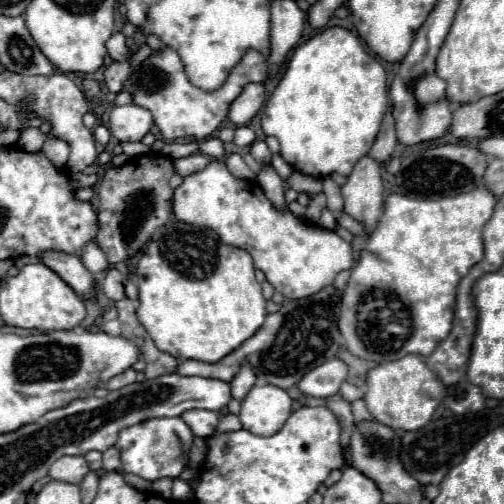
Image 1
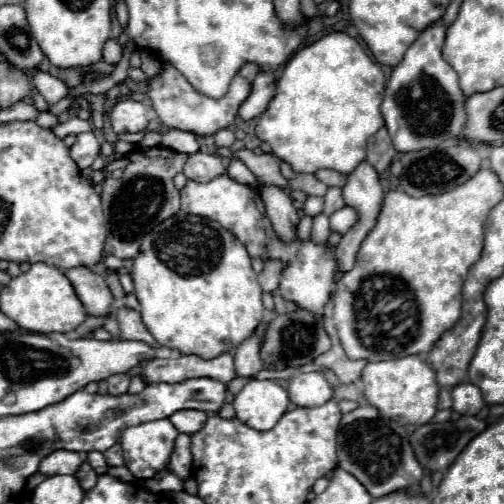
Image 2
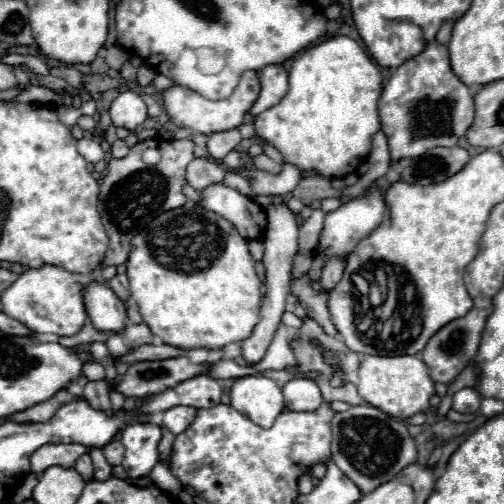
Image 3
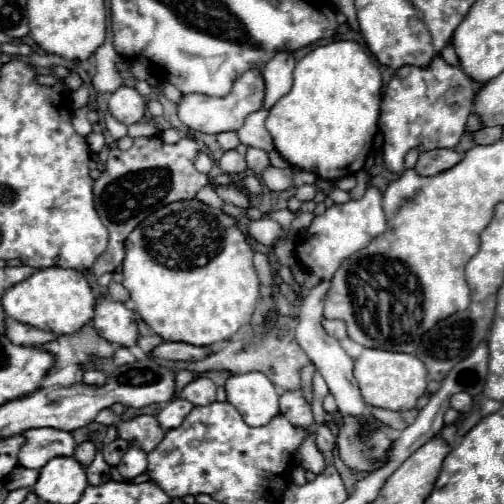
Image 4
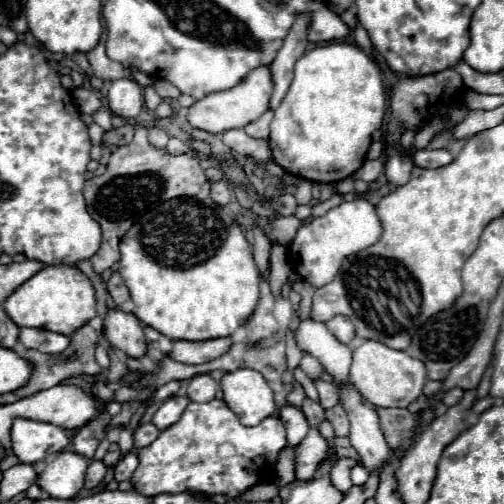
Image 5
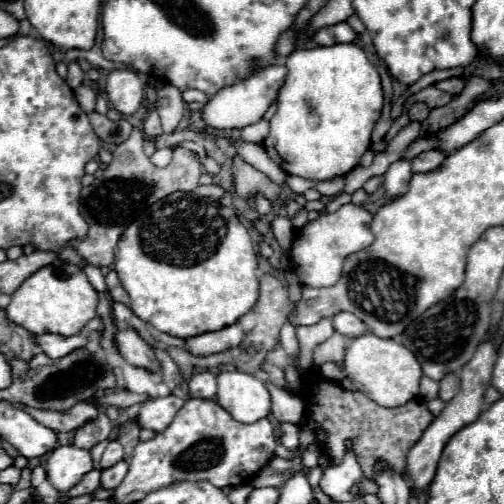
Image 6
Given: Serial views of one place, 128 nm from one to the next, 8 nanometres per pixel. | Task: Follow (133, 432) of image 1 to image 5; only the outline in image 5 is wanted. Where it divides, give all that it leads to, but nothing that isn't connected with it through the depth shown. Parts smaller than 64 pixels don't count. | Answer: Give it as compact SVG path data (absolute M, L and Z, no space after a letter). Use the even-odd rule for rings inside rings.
M126 454L126 456L114 466L114 478L116 478L118 482L128 480L128 478L132 476L132 472L136 470L136 466L138 466L136 454Z

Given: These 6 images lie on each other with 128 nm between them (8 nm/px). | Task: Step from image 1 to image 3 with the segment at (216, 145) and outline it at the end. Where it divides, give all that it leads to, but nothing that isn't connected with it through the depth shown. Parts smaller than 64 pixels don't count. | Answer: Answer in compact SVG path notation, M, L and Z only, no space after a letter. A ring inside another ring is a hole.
M284 164L280 174L268 174L256 168L248 168L252 174L252 190L256 196L266 194L266 196L284 196L290 194L298 182L302 180L302 170L296 168L294 164Z

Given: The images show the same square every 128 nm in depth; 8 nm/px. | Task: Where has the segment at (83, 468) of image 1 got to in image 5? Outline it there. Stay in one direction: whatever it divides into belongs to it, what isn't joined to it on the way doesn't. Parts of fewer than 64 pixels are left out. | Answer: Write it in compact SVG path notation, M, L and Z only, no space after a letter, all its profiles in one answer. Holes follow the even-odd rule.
M16 418L10 428L12 450L24 464L42 462L58 454L70 440L60 426Z

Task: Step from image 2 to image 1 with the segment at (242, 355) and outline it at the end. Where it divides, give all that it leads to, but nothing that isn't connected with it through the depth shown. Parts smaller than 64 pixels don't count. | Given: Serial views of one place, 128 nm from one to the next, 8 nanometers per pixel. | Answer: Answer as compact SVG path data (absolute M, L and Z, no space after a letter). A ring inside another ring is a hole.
M242 364L240 366L240 372L230 382L232 396L236 400L242 400L254 384L256 384L256 372L252 372L252 364Z

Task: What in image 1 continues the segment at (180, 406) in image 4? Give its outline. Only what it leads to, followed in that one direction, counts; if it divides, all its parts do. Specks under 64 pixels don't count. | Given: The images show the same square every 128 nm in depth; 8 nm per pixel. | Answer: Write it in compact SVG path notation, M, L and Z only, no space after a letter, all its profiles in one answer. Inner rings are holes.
M188 410L180 418L192 428L194 436L202 438L208 438L218 426L218 412L212 410Z

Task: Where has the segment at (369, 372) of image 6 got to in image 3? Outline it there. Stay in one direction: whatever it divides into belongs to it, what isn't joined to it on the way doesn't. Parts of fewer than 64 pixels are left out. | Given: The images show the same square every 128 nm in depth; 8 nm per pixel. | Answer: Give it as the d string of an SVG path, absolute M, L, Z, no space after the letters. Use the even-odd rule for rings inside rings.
M364 356L358 368L358 394L374 408L388 412L394 418L410 418L428 410L428 400L434 394L434 382L420 356Z

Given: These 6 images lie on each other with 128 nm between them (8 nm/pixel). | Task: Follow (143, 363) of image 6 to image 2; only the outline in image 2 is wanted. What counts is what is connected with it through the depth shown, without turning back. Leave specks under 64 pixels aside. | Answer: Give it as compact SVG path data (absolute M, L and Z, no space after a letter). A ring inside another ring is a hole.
M70 268L64 270L72 286L76 288L76 294L80 296L80 302L84 304L86 312L90 316L110 316L112 314L112 292L106 286L106 280L98 274L94 274L90 268Z

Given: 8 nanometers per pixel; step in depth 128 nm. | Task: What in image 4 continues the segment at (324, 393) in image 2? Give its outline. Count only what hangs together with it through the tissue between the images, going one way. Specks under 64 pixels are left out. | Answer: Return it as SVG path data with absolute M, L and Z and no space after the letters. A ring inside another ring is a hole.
M284 392L280 396L280 414L298 428L310 428L314 424L312 408L300 392Z

